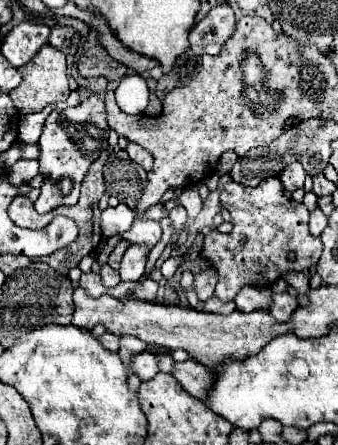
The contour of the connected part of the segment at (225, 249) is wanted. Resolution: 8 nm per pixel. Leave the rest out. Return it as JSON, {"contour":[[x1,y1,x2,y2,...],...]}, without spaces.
{"contour":[[266,178,256,188,228,182,220,192,220,202,228,204,232,214,232,232,210,232,204,240,202,256,214,264,220,274,216,296,224,302,234,300,242,286,272,286,284,272,308,270,322,254,320,238,308,232,308,210,304,204,284,196,278,178]]}

